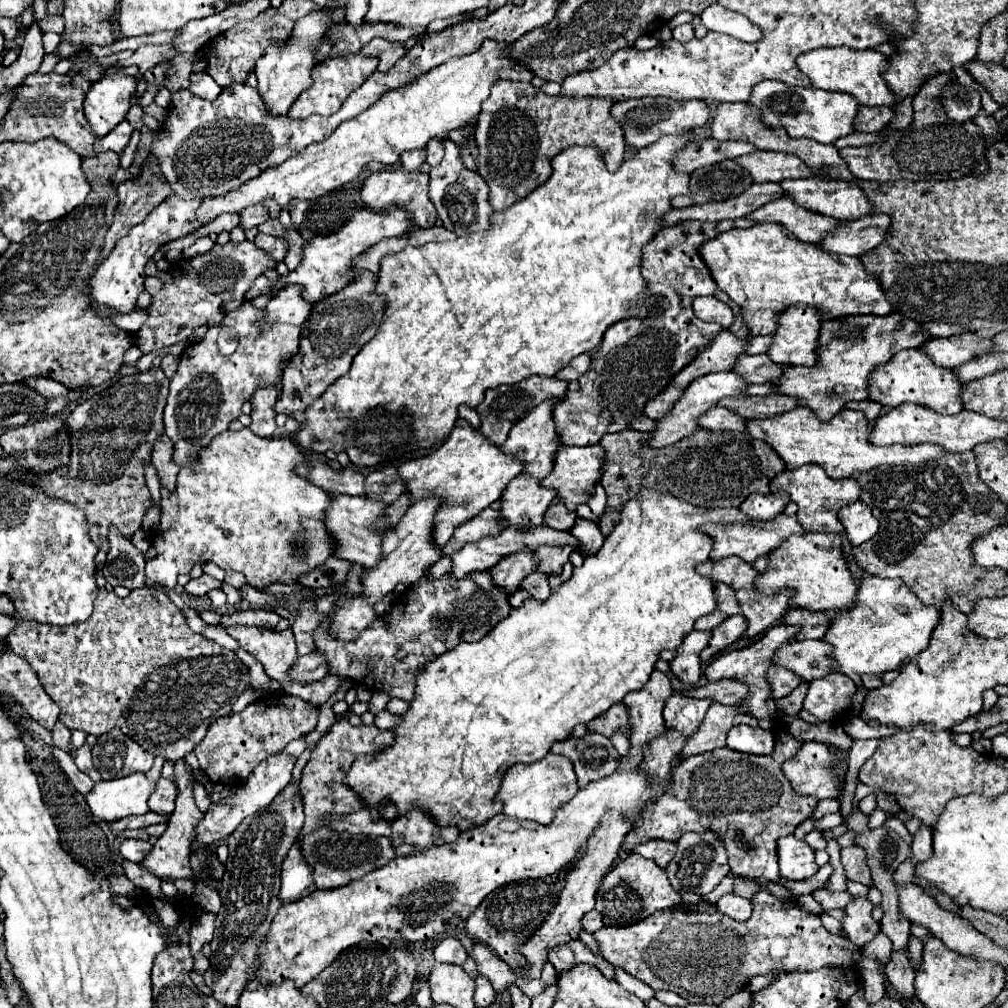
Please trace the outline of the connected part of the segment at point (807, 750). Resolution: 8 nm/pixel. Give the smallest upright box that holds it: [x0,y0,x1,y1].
[781,741,839,801]

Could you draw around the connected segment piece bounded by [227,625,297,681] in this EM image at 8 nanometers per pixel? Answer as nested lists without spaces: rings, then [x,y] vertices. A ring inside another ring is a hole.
[[[237,625],[227,627],[227,633],[263,665],[271,679],[285,681],[289,665],[297,660],[296,643],[290,628],[275,631],[267,627]]]

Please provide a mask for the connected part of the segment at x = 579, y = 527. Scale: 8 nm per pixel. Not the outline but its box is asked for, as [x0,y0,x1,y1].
[571,517,605,555]

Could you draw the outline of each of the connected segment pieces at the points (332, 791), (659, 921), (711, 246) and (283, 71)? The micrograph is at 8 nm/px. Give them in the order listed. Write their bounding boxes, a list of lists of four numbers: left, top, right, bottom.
[[299,719,393,835],[595,887,859,1005],[697,223,893,335],[255,5,345,117]]

